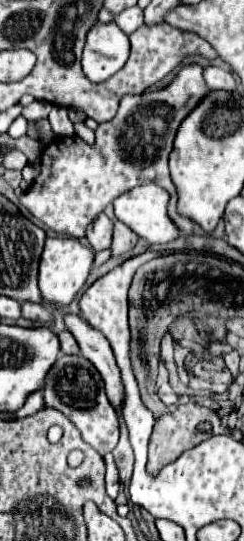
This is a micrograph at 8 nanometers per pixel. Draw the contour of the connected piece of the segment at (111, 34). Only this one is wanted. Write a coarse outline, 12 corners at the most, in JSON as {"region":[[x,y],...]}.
{"region":[[111,21],[95,23],[83,71],[107,81],[129,57],[129,37]]}

